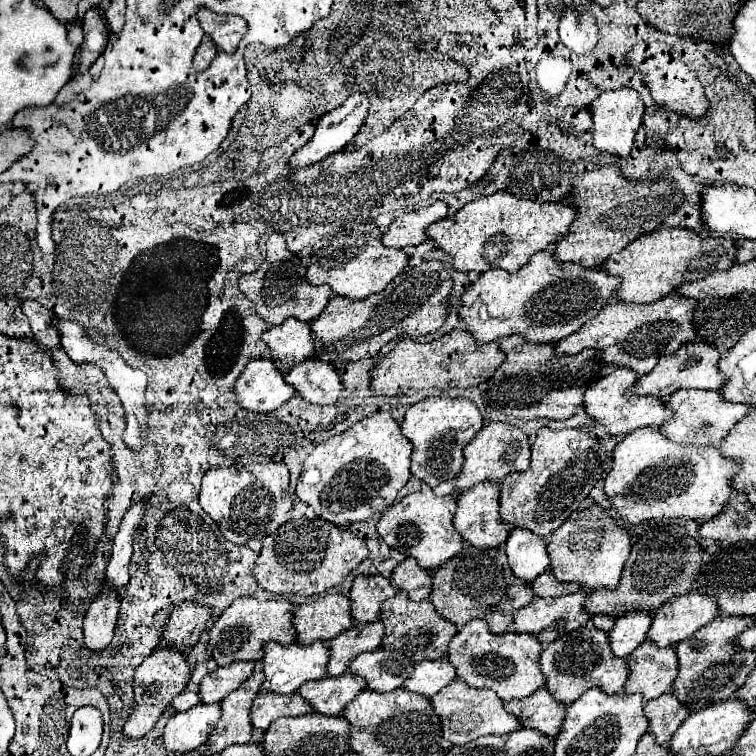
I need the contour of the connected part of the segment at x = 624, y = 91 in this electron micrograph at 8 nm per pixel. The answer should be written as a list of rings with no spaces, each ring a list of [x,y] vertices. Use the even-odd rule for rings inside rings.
[[[621,86],[617,90],[599,94],[591,102],[589,110],[593,114],[593,146],[611,154],[629,156],[633,148],[633,138],[643,120],[643,100],[639,98],[639,94],[631,86]]]

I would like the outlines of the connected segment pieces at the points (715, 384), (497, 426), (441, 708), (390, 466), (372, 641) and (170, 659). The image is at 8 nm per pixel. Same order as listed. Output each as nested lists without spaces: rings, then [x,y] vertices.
[[[695,342],[695,344],[683,344],[679,350],[665,354],[659,358],[659,364],[645,376],[641,376],[635,384],[635,394],[651,394],[667,398],[675,390],[683,388],[705,388],[705,390],[719,390],[727,378],[719,374],[719,358],[721,352],[717,346],[707,346],[707,342]]]
[[[489,422],[485,424],[475,438],[465,446],[465,464],[457,476],[457,488],[463,492],[483,480],[501,480],[511,472],[521,472],[529,468],[529,438],[517,426],[507,422]]]
[[[453,680],[449,686],[445,686],[439,694],[435,694],[431,698],[431,704],[433,704],[433,710],[441,716],[443,736],[451,744],[463,746],[485,734],[499,734],[497,726],[489,726],[489,720],[495,718],[495,710],[499,706],[503,708],[503,700],[499,700],[493,690],[479,690],[479,688],[467,686],[465,682]]]
[[[377,412],[323,444],[333,460],[305,460],[295,492],[317,516],[337,526],[349,528],[353,522],[369,520],[373,514],[387,510],[411,478],[411,442],[403,438],[401,426],[389,412]]]
[[[355,622],[351,630],[345,630],[335,640],[329,642],[331,646],[331,660],[327,664],[329,676],[341,676],[347,672],[347,662],[357,658],[361,652],[377,650],[383,642],[383,622],[361,624]]]
[[[159,642],[159,646],[149,656],[145,656],[143,662],[135,668],[135,676],[133,676],[135,706],[133,706],[133,714],[123,726],[123,732],[129,738],[145,736],[157,724],[159,716],[167,710],[171,700],[185,690],[185,686],[191,680],[191,674],[193,674],[193,666],[187,662],[187,656],[181,650],[175,650],[173,646],[163,646],[163,642]]]

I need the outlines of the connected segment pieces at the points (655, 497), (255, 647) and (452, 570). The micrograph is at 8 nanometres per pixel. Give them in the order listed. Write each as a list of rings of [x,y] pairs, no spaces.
[[[659,426],[639,428],[621,438],[613,452],[613,468],[605,478],[605,494],[615,504],[615,512],[625,524],[643,524],[643,522],[661,522],[663,518],[693,518],[693,520],[711,520],[721,514],[723,504],[733,494],[731,478],[739,472],[739,462],[735,458],[723,458],[717,446],[679,446],[667,442],[659,434]]]
[[[253,596],[237,598],[213,624],[209,632],[209,650],[219,666],[231,664],[233,660],[259,660],[263,658],[265,642],[291,644],[297,642],[297,630],[293,626],[293,604],[287,598],[257,600]]]
[[[465,546],[455,558],[447,560],[433,572],[433,592],[429,596],[435,610],[443,618],[451,620],[457,628],[465,626],[473,618],[483,618],[489,622],[491,632],[507,632],[511,626],[511,614],[535,600],[529,582],[519,582],[507,570],[505,552],[491,548],[479,550],[475,546]]]

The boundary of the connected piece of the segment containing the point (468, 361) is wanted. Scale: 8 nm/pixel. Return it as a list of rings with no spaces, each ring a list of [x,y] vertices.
[[[457,328],[425,344],[405,338],[379,362],[375,370],[371,370],[371,388],[375,394],[393,396],[403,394],[409,388],[449,390],[453,386],[477,386],[481,382],[487,382],[491,374],[501,366],[501,362],[503,352],[499,350],[499,342],[475,346],[475,338],[471,338],[467,330]]]

